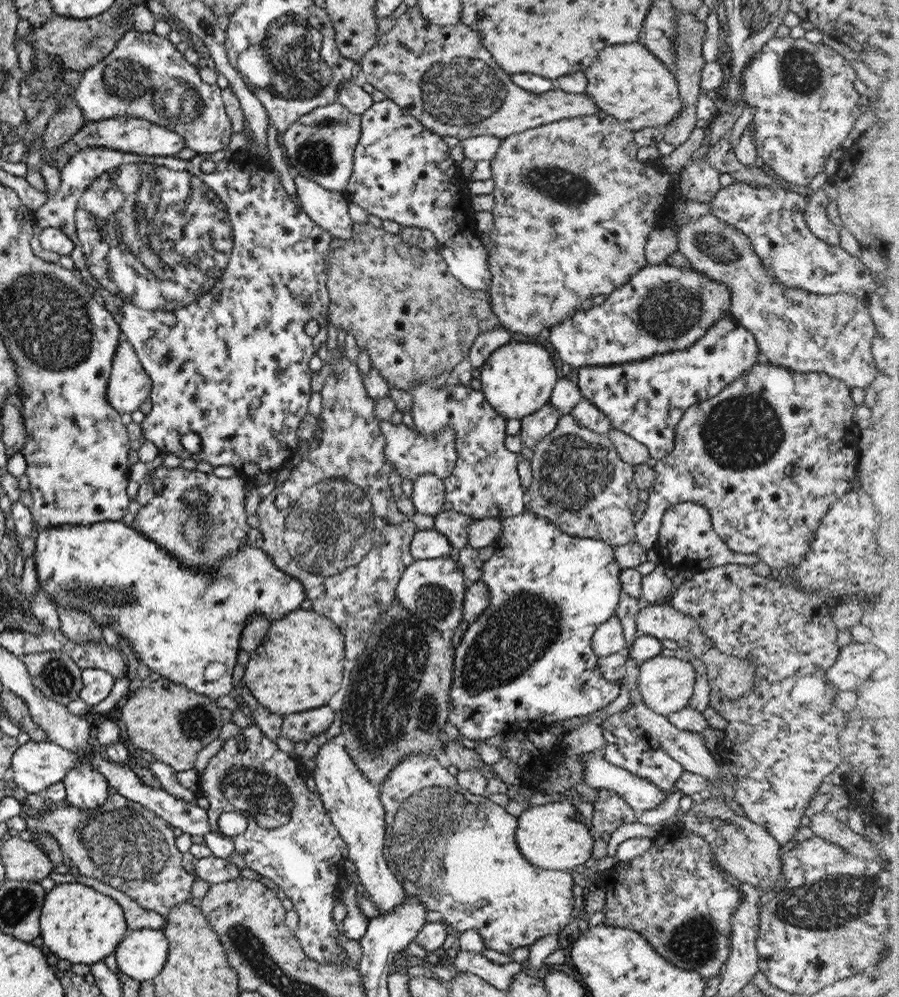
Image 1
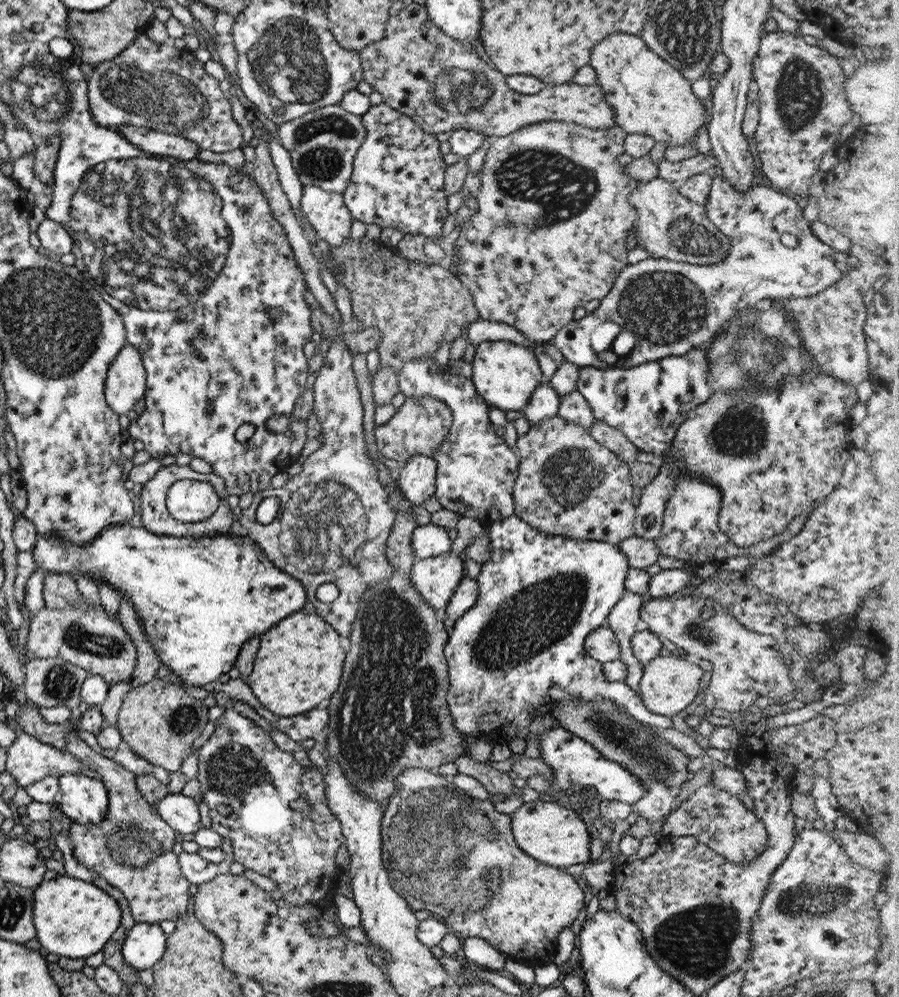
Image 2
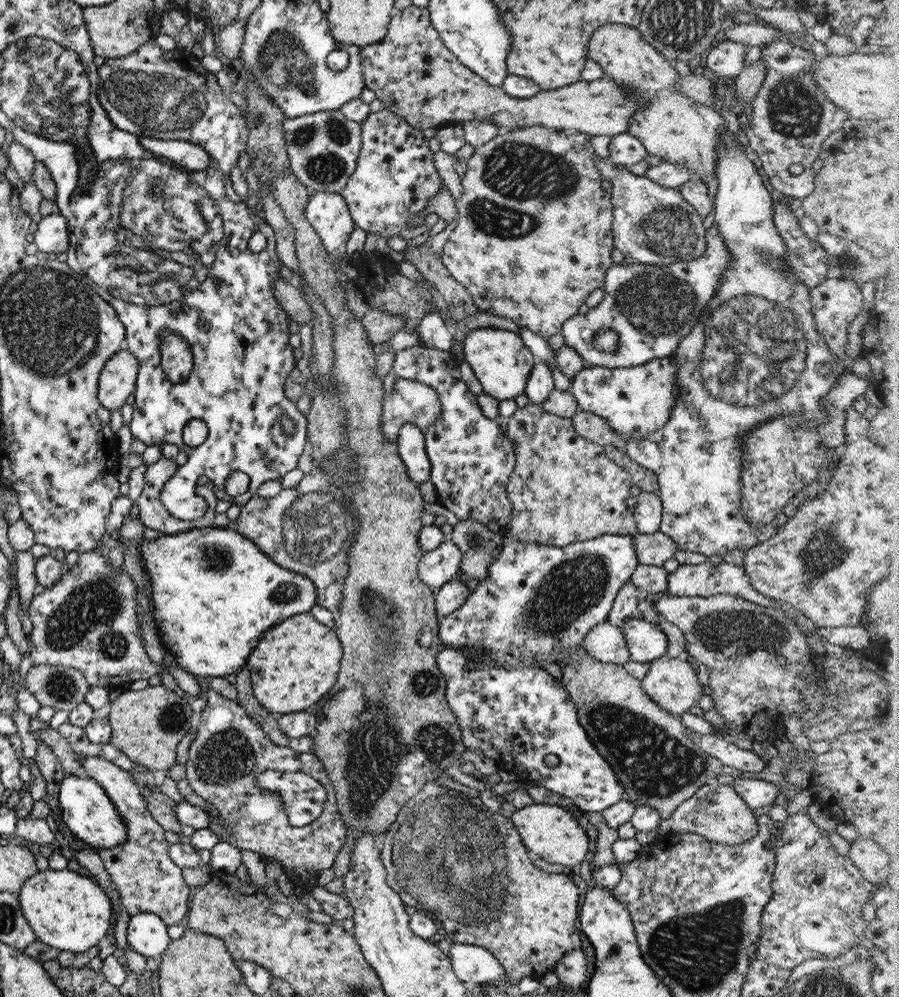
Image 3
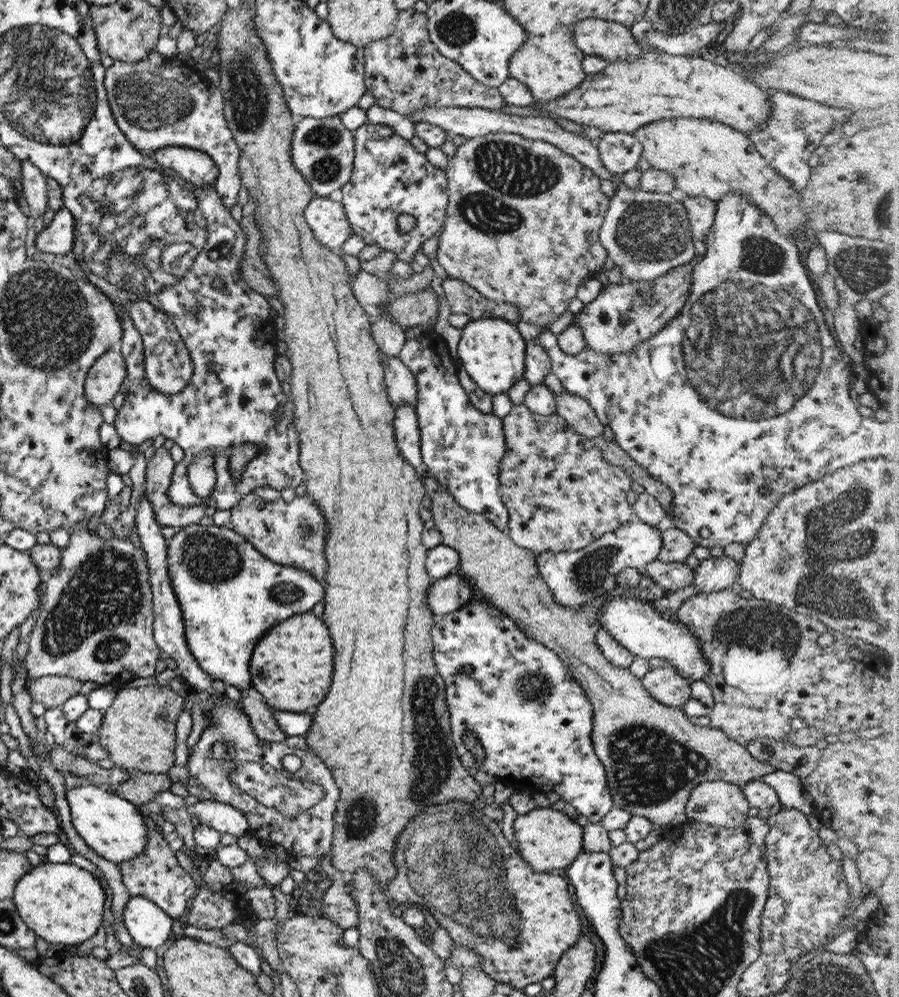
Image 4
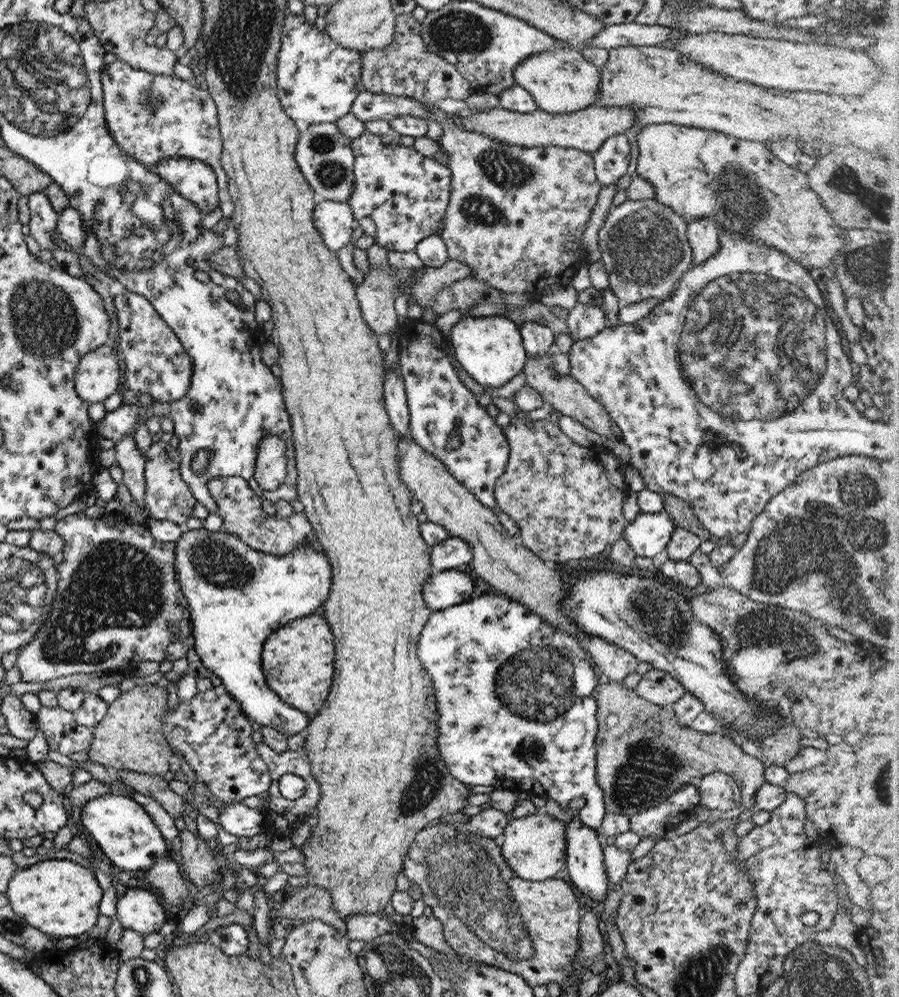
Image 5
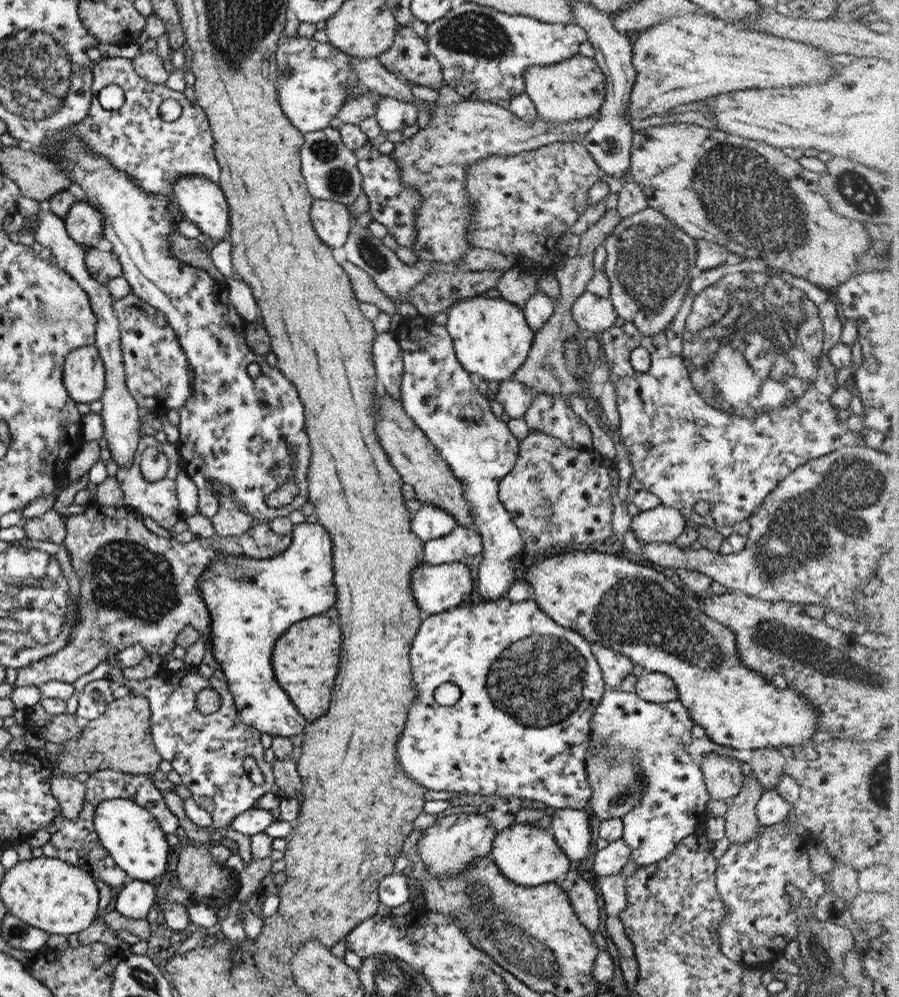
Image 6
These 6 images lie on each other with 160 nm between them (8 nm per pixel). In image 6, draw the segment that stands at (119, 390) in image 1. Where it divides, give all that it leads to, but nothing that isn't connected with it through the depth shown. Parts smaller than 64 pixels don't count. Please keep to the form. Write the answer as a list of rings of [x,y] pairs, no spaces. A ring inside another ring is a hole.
[[[95,345],[73,348],[62,366],[62,381],[66,393],[76,403],[100,400],[105,388],[105,371]]]

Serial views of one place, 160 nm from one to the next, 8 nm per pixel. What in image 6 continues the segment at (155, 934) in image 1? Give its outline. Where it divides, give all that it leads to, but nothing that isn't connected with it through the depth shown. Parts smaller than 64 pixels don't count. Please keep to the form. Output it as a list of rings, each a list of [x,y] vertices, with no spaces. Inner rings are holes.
[[[127,879],[123,882],[121,890],[119,890],[119,894],[115,896],[114,911],[127,919],[145,919],[149,909],[154,907],[154,900],[155,892],[153,890],[153,885],[147,883],[147,881]]]

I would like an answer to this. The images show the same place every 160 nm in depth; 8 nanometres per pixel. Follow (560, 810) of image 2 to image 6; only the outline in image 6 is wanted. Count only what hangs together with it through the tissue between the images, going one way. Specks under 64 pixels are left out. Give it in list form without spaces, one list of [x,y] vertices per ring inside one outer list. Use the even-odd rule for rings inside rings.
[[[513,823],[502,828],[493,837],[490,852],[499,872],[507,880],[521,886],[553,882],[560,874],[566,874],[570,863],[549,831],[531,825]]]

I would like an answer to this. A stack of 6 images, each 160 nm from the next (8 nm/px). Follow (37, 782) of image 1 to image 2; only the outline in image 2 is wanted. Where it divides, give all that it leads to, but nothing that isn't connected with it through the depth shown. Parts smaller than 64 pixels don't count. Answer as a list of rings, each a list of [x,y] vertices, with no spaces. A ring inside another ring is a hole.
[[[17,727],[15,740],[6,748],[4,770],[16,782],[16,786],[29,786],[45,776],[60,777],[85,768],[84,762],[48,744],[41,744]],[[167,793],[155,804],[154,809],[177,834],[193,834],[200,825],[196,802],[190,797],[179,793]]]

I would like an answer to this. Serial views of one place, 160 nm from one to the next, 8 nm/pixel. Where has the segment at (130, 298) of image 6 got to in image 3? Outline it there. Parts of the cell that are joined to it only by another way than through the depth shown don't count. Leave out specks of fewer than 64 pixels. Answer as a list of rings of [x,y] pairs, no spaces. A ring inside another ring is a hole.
[[[168,328],[158,330],[157,340],[160,350],[155,365],[161,370],[164,386],[172,387],[185,380],[193,368],[191,351],[186,340]]]

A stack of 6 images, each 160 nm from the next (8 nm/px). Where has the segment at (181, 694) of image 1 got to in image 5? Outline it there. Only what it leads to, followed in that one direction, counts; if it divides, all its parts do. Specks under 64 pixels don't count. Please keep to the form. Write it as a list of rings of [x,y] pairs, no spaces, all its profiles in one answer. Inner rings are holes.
[[[163,683],[135,685],[107,705],[103,718],[93,727],[92,739],[86,750],[89,761],[122,773],[129,771],[148,775],[162,775],[173,760],[171,748],[164,739],[162,714],[167,692]]]

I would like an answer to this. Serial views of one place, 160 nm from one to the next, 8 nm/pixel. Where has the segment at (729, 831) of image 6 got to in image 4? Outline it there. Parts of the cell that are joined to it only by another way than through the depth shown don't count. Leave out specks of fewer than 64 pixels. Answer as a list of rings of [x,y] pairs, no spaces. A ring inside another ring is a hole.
[[[425,467],[415,469],[415,474],[425,490],[424,498],[431,500],[431,519],[435,529],[442,536],[442,543],[457,552],[459,572],[471,586],[479,588],[495,608],[502,609],[507,616],[518,621],[518,626],[535,642],[542,644],[563,663],[575,682],[583,689],[587,701],[592,708],[593,752],[603,765],[607,786],[611,793],[612,806],[622,808],[633,816],[644,816],[653,826],[669,826],[685,822],[685,800],[689,798],[692,788],[709,780],[723,780],[733,784],[739,782],[740,787],[750,780],[761,778],[764,774],[775,772],[770,764],[755,760],[744,745],[729,740],[717,728],[699,727],[693,724],[681,709],[659,704],[648,696],[640,683],[626,668],[613,666],[597,648],[594,634],[600,627],[596,608],[582,606],[573,609],[570,606],[557,604],[549,592],[544,580],[540,579],[535,565],[537,556],[519,548],[505,533],[500,531],[483,515],[469,512],[461,508],[439,483],[427,473]]]

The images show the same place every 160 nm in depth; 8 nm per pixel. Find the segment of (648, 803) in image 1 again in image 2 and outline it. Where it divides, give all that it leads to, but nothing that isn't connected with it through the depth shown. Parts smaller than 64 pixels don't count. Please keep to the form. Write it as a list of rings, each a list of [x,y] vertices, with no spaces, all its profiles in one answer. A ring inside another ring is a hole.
[[[561,726],[542,730],[538,734],[538,743],[541,760],[553,768],[553,790],[565,790],[571,786],[591,786],[605,800],[621,801],[631,805],[645,795],[642,784],[631,776],[631,773],[620,764],[607,760],[589,743]]]

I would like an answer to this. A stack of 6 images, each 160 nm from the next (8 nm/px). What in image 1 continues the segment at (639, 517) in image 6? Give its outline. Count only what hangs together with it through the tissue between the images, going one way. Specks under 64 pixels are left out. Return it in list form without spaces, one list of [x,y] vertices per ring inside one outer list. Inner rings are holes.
[[[529,511],[517,516],[500,519],[500,535],[494,542],[494,553],[487,561],[482,562],[480,581],[488,588],[490,601],[487,608],[468,624],[467,630],[454,647],[452,679],[448,694],[448,716],[446,720],[453,724],[458,733],[469,740],[485,740],[496,734],[507,734],[515,730],[534,730],[563,721],[573,716],[586,716],[597,709],[605,708],[613,702],[619,693],[619,683],[605,680],[598,671],[598,657],[592,651],[590,638],[599,623],[605,622],[618,605],[621,585],[618,579],[620,571],[613,557],[614,547],[600,540],[577,538],[561,532],[553,523],[543,517],[536,517]]]

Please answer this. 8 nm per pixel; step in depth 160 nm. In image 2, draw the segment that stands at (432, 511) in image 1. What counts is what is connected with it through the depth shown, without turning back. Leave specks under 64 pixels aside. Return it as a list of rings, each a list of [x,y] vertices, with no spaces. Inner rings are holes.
[[[413,455],[401,465],[399,477],[395,479],[401,495],[411,504],[422,505],[433,495],[435,472],[436,465],[432,458]]]

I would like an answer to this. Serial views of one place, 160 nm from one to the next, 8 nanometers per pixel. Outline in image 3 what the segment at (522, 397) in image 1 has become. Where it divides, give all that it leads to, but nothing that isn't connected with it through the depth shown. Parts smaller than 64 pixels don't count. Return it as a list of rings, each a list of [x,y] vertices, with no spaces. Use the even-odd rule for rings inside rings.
[[[490,326],[477,327],[466,333],[462,343],[463,360],[479,381],[483,394],[501,401],[513,400],[515,396],[524,392],[534,358],[532,352],[523,346],[518,333]]]

